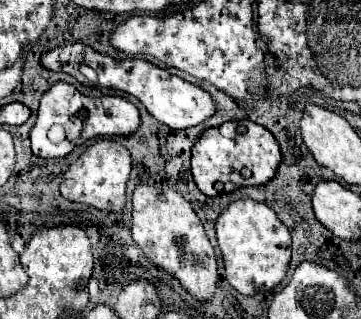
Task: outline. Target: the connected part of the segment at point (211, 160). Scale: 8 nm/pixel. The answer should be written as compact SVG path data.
M249 120L241 122L225 122L219 128L209 128L203 132L203 136L193 146L193 158L191 158L191 170L193 180L197 188L205 196L217 196L217 194L229 194L243 186L253 184L267 184L281 162L279 144L275 142L273 134Z

